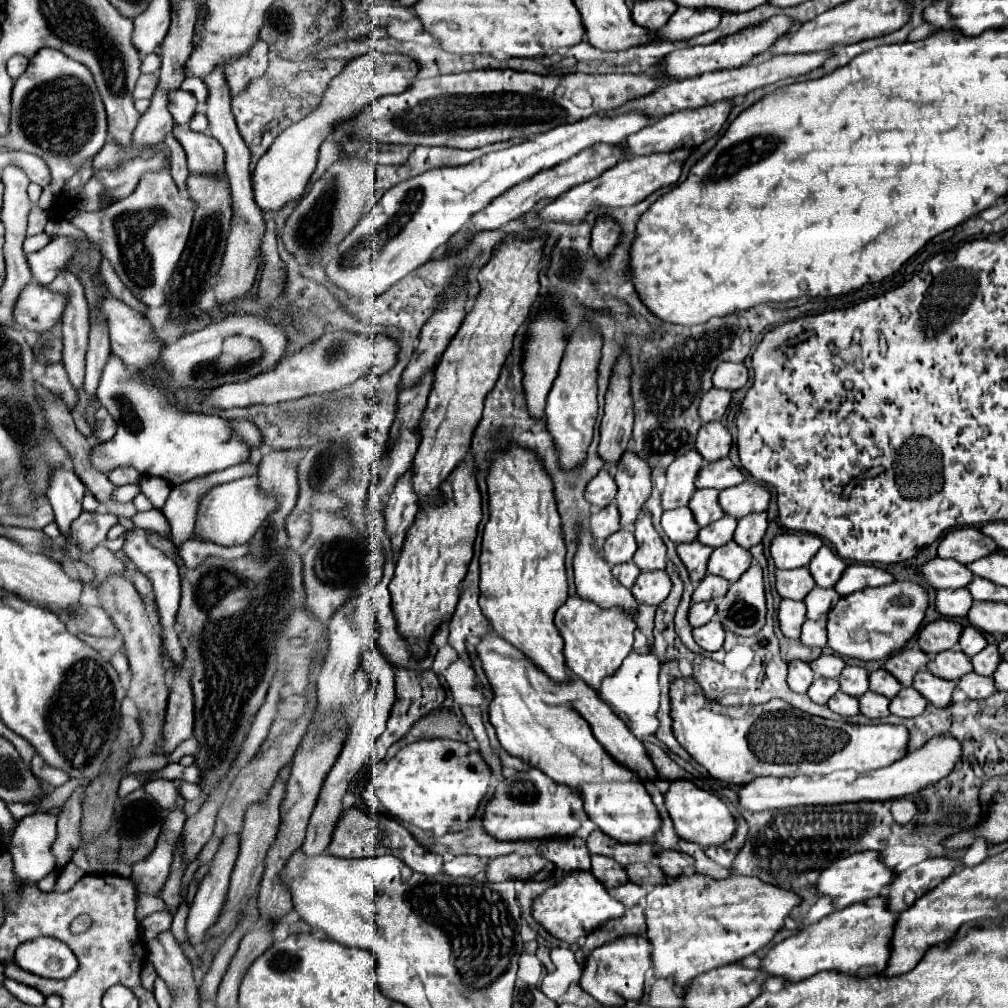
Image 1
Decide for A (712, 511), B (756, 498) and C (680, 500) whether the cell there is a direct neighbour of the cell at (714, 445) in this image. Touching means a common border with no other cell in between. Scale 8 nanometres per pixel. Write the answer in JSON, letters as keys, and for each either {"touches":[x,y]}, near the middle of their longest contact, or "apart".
{"A":"apart","B":"apart","C":{"touches":[700,455]}}

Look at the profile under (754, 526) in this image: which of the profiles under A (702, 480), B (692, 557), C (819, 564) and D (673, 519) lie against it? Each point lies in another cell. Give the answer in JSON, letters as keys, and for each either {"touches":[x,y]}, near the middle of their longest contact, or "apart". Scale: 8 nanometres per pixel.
{"A":"apart","B":"apart","C":"apart","D":"apart"}

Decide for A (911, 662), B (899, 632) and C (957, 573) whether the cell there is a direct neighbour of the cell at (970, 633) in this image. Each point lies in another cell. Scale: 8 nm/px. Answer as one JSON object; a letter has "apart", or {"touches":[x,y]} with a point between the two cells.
{"A":"apart","B":"apart","C":"apart"}

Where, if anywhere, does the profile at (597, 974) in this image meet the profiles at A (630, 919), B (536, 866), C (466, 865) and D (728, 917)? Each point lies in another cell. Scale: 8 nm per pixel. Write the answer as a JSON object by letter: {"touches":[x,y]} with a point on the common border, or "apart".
{"A":{"touches":[611,940]},"B":"apart","C":"apart","D":{"touches":[651,946]}}

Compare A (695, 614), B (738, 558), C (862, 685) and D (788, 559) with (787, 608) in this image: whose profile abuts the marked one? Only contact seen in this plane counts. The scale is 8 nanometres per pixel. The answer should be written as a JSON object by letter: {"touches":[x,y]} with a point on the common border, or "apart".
{"A":"apart","B":"apart","C":"apart","D":"apart"}

